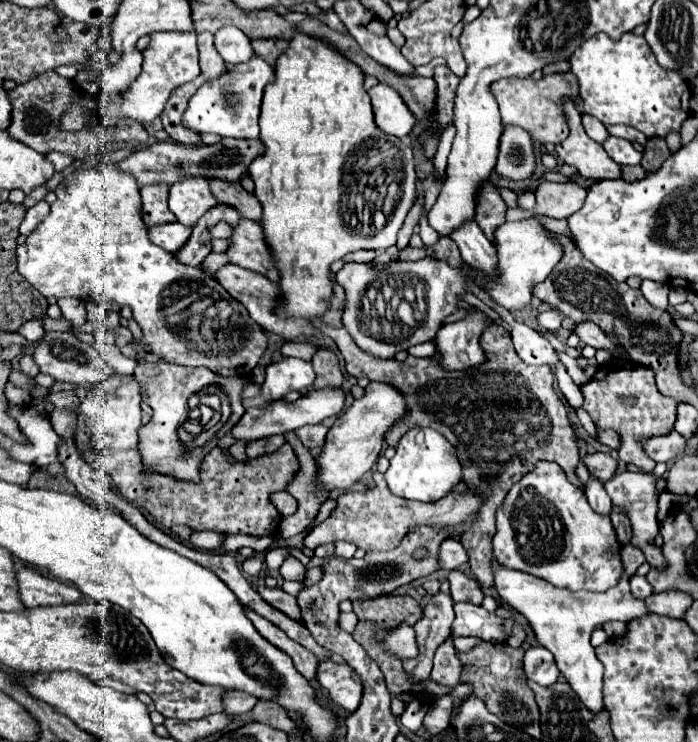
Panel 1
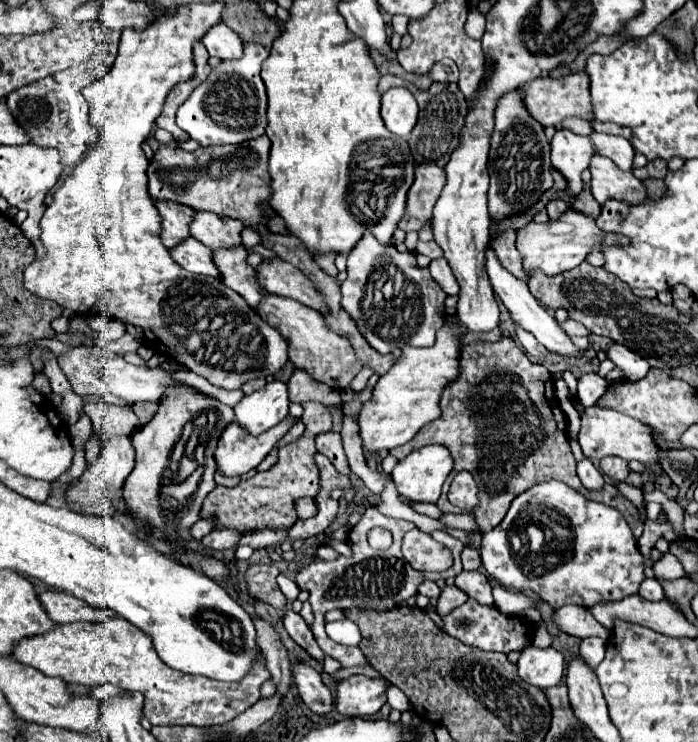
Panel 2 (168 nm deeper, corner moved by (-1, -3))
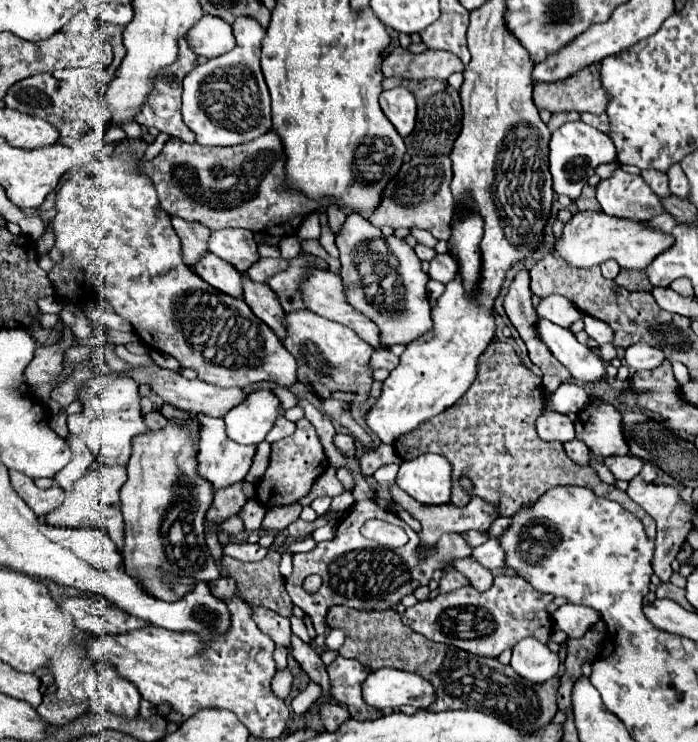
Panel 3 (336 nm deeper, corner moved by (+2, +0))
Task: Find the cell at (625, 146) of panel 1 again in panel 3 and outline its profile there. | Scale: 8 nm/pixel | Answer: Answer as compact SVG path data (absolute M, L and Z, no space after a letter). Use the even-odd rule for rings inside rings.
M568 122L556 132L552 132L550 138L550 172L554 178L554 192L566 194L570 198L578 198L582 192L582 186L588 182L590 176L594 176L594 170L598 164L610 164L616 160L616 148L608 134L598 132L596 128L590 128L588 124L580 122Z

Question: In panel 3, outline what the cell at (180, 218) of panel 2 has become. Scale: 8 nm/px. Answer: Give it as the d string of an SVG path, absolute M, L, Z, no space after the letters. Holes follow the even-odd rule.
M172 218L172 226L180 238L182 244L182 258L184 262L194 268L194 264L208 254L208 238L210 238L210 228L198 224L198 222L186 222L186 220L178 220Z

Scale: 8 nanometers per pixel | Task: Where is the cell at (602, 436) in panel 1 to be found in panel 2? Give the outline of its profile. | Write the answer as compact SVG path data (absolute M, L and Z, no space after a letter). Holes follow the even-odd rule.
M575 403L581 415L581 431L579 431L579 445L589 459L603 459L609 455L621 457L625 461L637 459L645 465L655 465L659 457L659 445L653 441L649 427L639 423L637 419L625 417L621 413L615 413L613 409L601 409L601 407L581 407Z

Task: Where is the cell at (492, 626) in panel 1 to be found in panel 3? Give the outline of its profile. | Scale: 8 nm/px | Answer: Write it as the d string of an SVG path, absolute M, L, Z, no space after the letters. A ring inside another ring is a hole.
M502 572L496 574L492 588L486 590L484 594L472 588L470 584L448 594L438 594L430 600L418 602L416 606L408 608L402 616L402 622L432 642L456 646L460 650L484 658L498 658L504 650L514 648L514 644L528 636L544 642L552 652L558 654L560 644L550 640L552 634L552 616L548 612L550 602L552 602L550 594L536 592L522 576L514 572Z

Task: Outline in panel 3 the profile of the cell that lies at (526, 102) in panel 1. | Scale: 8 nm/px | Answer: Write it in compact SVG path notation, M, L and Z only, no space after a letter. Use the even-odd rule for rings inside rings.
M592 64L590 68L584 68L582 72L570 76L562 82L550 82L550 84L538 84L534 86L534 104L538 108L546 108L550 112L590 112L590 114L602 114L608 106L608 92L604 90L600 82L600 66Z

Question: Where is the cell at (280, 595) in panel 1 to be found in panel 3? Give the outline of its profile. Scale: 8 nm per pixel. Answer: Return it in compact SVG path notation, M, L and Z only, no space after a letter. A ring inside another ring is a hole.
M292 636L292 656L300 664L300 668L310 676L310 680L322 688L322 698L328 698L330 682L328 682L326 666L320 660L320 656L310 648L310 644L304 644L298 636Z

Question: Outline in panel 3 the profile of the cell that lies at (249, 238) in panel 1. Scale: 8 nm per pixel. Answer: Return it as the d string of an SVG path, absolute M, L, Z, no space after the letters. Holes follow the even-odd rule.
M310 268L306 280L304 280L302 286L300 286L300 292L302 292L302 296L304 296L304 304L306 304L308 310L312 310L314 314L318 314L318 316L322 316L322 318L328 318L328 320L334 320L334 322L340 322L340 324L352 328L364 342L368 342L368 344L370 344L372 348L376 348L376 350L378 350L378 348L386 348L386 346L382 344L382 340L380 340L380 330L378 330L378 326L376 326L366 314L362 314L360 310L356 310L354 306L350 306L350 302L346 300L344 286L342 286L340 278L334 276L332 272L320 272L320 270L316 270L316 268Z

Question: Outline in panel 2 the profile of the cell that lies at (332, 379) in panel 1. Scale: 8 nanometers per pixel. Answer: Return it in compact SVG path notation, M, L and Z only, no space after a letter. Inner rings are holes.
M319 401L303 403L305 435L291 445L279 449L279 461L263 473L257 473L251 479L243 479L235 487L217 485L203 501L201 519L215 519L215 529L237 529L241 535L259 529L287 529L297 521L293 503L299 497L313 497L317 493L317 465L313 463L315 435L323 431L331 431L331 407Z

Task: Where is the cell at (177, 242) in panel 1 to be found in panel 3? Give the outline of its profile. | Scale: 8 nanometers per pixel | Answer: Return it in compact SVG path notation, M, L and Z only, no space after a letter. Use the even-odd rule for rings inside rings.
M206 254L194 266L194 272L218 292L226 292L228 296L234 296L234 298L244 298L242 272L238 272L232 264L226 264L226 260L214 254Z

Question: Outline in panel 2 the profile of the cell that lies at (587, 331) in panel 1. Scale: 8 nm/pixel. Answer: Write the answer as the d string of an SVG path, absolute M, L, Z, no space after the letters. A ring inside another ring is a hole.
M613 343L605 353L607 353L607 359L611 359L625 373L627 381L637 381L645 377L649 371L649 363L635 351L629 351L625 345Z

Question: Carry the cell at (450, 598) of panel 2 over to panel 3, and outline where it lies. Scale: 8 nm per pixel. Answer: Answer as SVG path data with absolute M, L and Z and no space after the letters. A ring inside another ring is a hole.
M446 570L444 576L442 576L442 580L440 580L438 592L450 592L450 590L462 588L462 586L466 586L466 584L468 584L468 580L466 580L462 574L458 574L456 570Z

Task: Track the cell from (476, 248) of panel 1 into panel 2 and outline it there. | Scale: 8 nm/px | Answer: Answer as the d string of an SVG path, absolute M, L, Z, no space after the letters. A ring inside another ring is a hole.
M485 249L485 261L487 261L487 263L485 263L485 269L487 269L487 275L489 275L489 281L491 281L491 287L493 287L495 295L501 299L501 303L509 309L509 313L513 315L513 319L515 319L523 329L527 329L541 345L545 345L545 347L547 347L549 351L553 351L553 353L569 355L569 357L575 357L575 355L581 355L581 353L583 353L581 349L577 349L577 347L571 343L571 339L569 339L565 333L561 333L561 327L559 327L557 319L551 317L551 315L545 311L545 307L541 307L541 305L537 303L537 299L529 293L527 283L521 281L521 279L517 279L515 275L509 275L509 271L501 265L501 261L499 261L497 255L493 253L493 249Z

